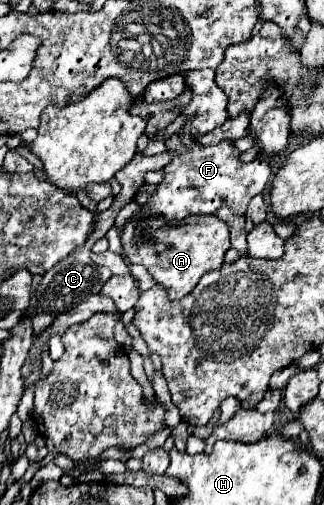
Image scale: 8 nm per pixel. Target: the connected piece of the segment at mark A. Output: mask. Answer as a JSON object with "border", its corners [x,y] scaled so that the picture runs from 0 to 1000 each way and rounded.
{"border":[[[599,426],[574,438],[537,438],[537,446],[506,446],[506,438],[488,430],[451,430],[451,438],[444,438],[444,430],[414,430],[377,453],[370,473],[377,473],[395,517],[420,521],[420,525],[444,525],[457,533],[457,541],[481,552],[481,560],[494,560],[506,572],[519,572],[525,596],[562,592],[574,580],[586,580],[586,572],[599,572],[599,564],[617,556],[617,549],[630,541],[685,529],[691,505],[710,493],[710,453],[667,426]]]}

